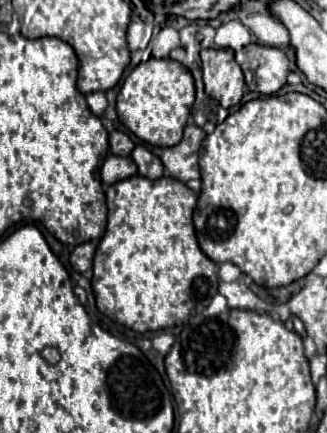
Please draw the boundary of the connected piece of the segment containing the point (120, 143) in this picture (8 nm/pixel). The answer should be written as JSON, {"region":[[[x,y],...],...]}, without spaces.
{"region":[[[113,130],[109,134],[109,148],[111,148],[113,154],[117,154],[117,156],[129,156],[131,150],[133,150],[133,146],[135,146],[133,140],[125,132]]]}

